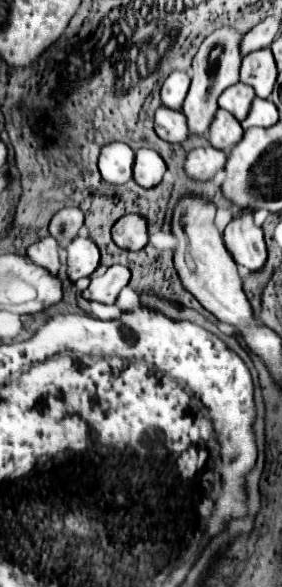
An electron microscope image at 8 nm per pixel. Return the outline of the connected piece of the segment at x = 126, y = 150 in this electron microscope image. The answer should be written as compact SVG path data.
M109 143L101 149L99 171L101 177L111 185L123 185L133 177L133 149L125 143Z

